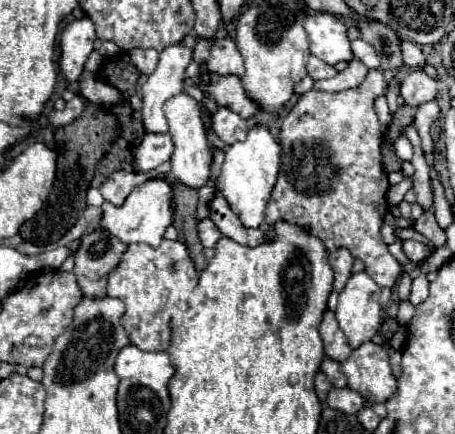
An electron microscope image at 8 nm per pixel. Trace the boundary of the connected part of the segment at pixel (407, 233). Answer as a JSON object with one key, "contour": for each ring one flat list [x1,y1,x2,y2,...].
{"contour":[[409,226,409,228,397,228,397,230,395,230,395,235,396,237,400,238,400,239,413,239,413,240,419,240,419,242,423,242,423,244,425,244,425,246,427,246,427,248,431,248,431,252,433,252,433,250,435,250,435,246,433,246,433,244,431,244,431,240,429,240,429,238,425,238,425,236,423,236,423,234,419,234,419,232,417,232,417,230,415,230,415,228,411,228,411,226]]}

